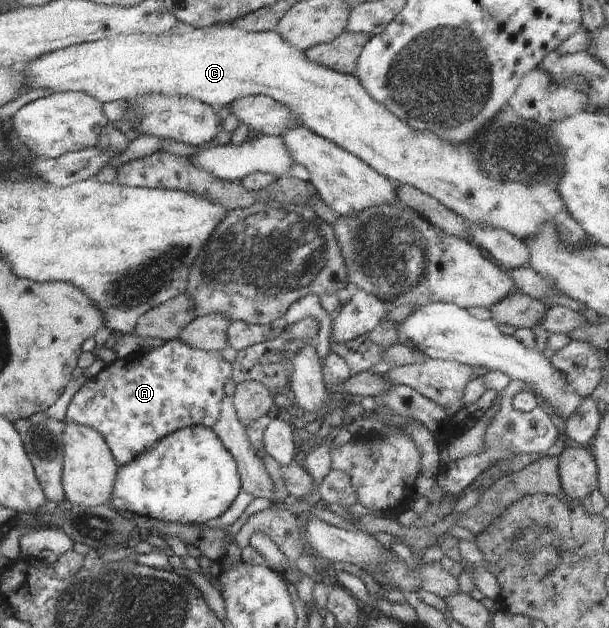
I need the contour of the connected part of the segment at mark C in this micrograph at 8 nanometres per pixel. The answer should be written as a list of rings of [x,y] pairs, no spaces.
[[[229,25],[188,28],[171,35],[118,34],[53,51],[20,67],[26,74],[26,88],[22,89],[20,96],[35,88],[47,88],[53,93],[84,92],[102,103],[110,103],[149,93],[162,93],[199,99],[219,110],[237,99],[267,95],[276,103],[289,107],[310,131],[360,158],[392,182],[397,180],[419,189],[469,223],[507,231],[520,241],[537,235],[543,225],[556,227],[565,247],[585,245],[593,240],[569,214],[561,195],[558,195],[557,176],[562,173],[562,164],[555,156],[555,144],[549,140],[550,132],[545,124],[535,120],[529,122],[517,116],[517,112],[509,106],[499,111],[497,120],[493,119],[472,143],[450,143],[430,130],[416,131],[411,128],[379,104],[354,74],[338,73],[315,64],[304,52],[287,43],[277,31],[248,31]]]

